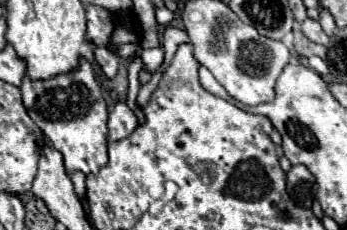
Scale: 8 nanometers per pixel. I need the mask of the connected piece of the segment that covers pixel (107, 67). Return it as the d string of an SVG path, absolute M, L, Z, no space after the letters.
M97 47L97 49L95 49L95 59L99 61L103 73L105 73L109 79L113 79L113 77L117 75L119 59L117 59L117 57L107 49L107 47Z

